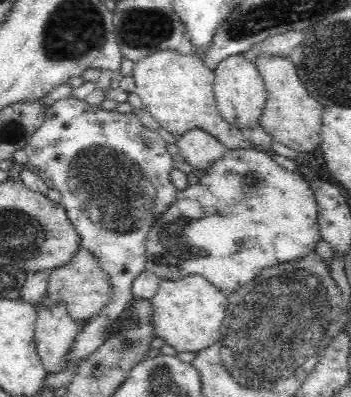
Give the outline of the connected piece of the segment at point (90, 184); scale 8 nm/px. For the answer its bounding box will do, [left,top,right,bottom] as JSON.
[23,97,176,365]

